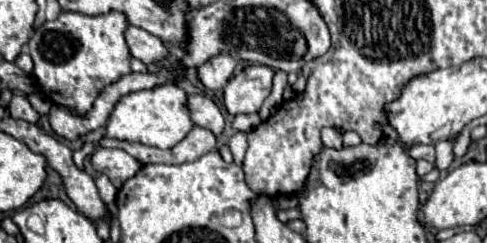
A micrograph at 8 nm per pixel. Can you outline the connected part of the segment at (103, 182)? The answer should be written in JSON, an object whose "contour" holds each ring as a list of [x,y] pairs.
{"contour":[[[101,174],[101,176],[95,180],[95,184],[97,184],[97,188],[99,188],[101,200],[103,200],[105,204],[111,204],[111,202],[115,200],[115,194],[117,194],[117,188],[111,184],[111,180],[109,180],[105,174]]]}

